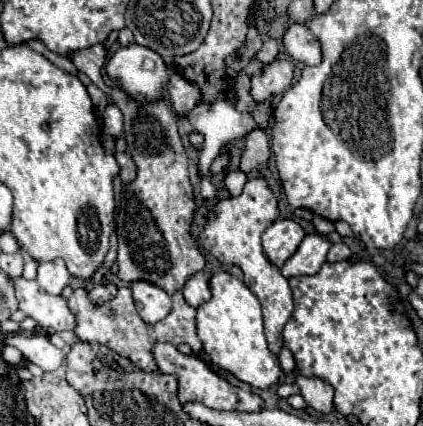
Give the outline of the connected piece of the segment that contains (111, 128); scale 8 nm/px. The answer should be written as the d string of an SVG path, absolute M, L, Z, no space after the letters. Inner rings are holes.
M108 104L102 114L102 130L114 138L120 138L122 134L122 112L114 104Z

